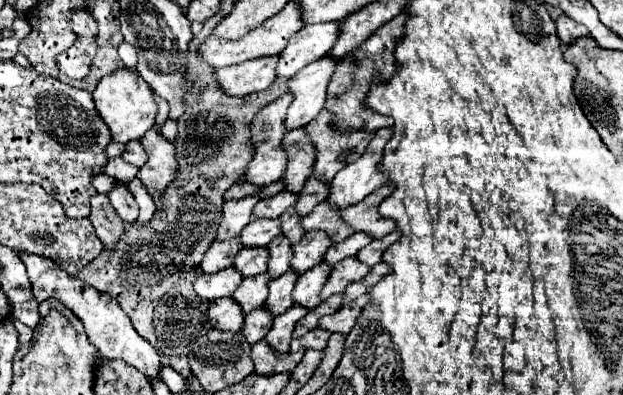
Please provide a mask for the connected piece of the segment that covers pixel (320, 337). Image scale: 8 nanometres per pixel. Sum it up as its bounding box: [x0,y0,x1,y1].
[290,328,332,352]

